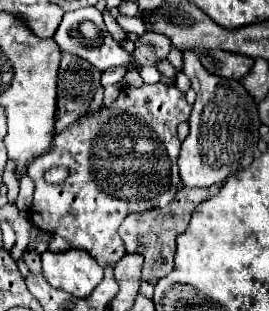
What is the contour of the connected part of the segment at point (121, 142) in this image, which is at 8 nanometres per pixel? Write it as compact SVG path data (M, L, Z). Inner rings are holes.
M144 84L140 88L124 88L110 108L100 108L94 116L84 116L76 120L70 128L60 132L54 138L54 150L46 156L36 158L28 166L28 176L34 180L34 202L30 208L32 224L50 234L64 238L72 248L90 252L102 268L116 266L116 262L126 254L118 228L128 214L166 206L174 200L180 188L178 174L178 154L180 140L176 136L176 126L186 122L192 112L192 106L186 102L184 92L170 84ZM52 166L66 166L68 178L62 184L48 184L44 172Z

